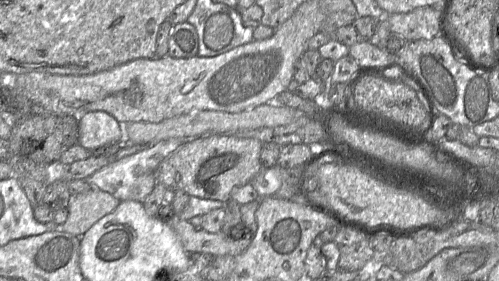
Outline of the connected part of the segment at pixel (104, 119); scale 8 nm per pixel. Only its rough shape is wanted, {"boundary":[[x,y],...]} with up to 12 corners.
{"boundary":[[103,111],[78,119],[78,144],[95,150],[122,138]]}

